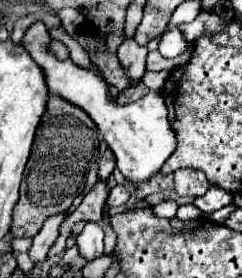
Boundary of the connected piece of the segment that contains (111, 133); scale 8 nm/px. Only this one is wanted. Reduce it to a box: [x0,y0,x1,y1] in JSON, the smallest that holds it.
[21,22,177,182]

